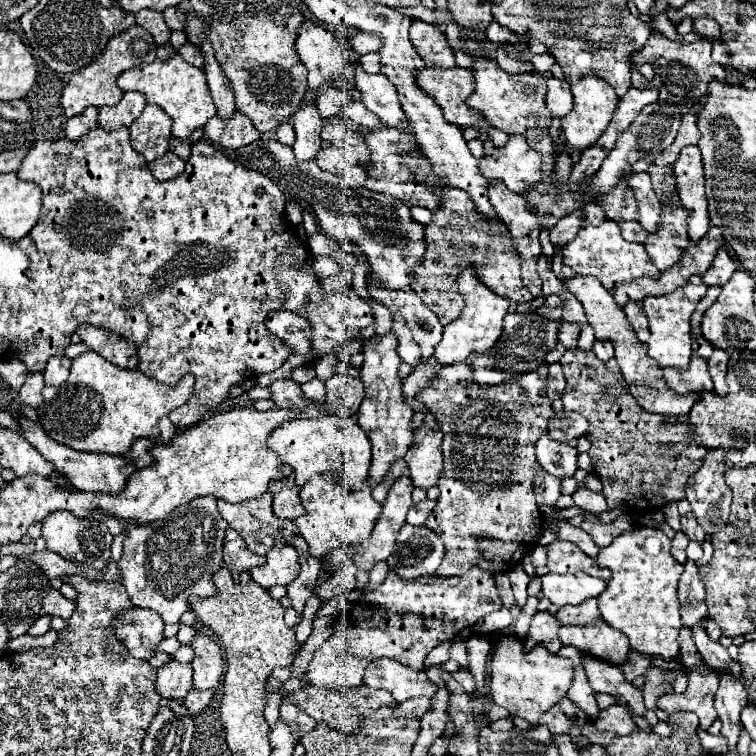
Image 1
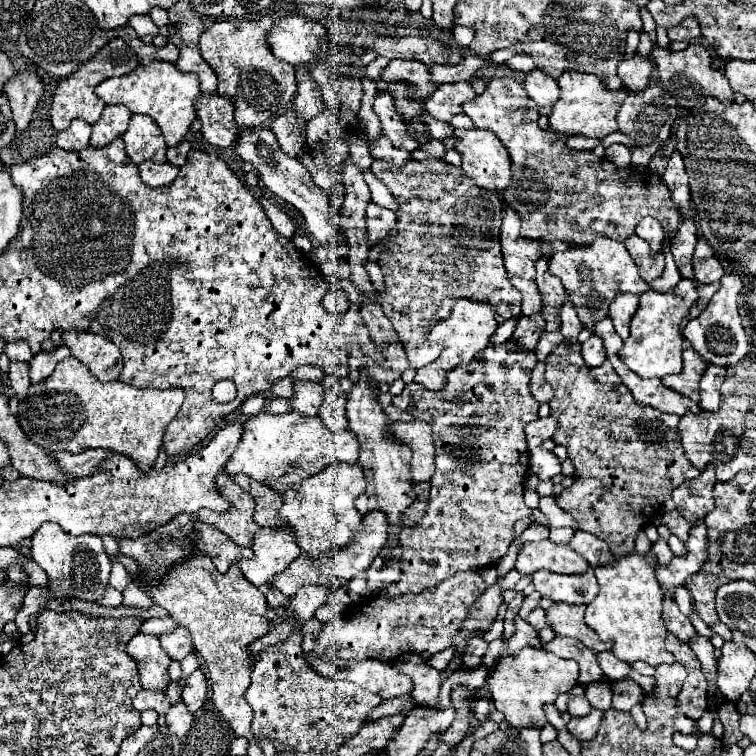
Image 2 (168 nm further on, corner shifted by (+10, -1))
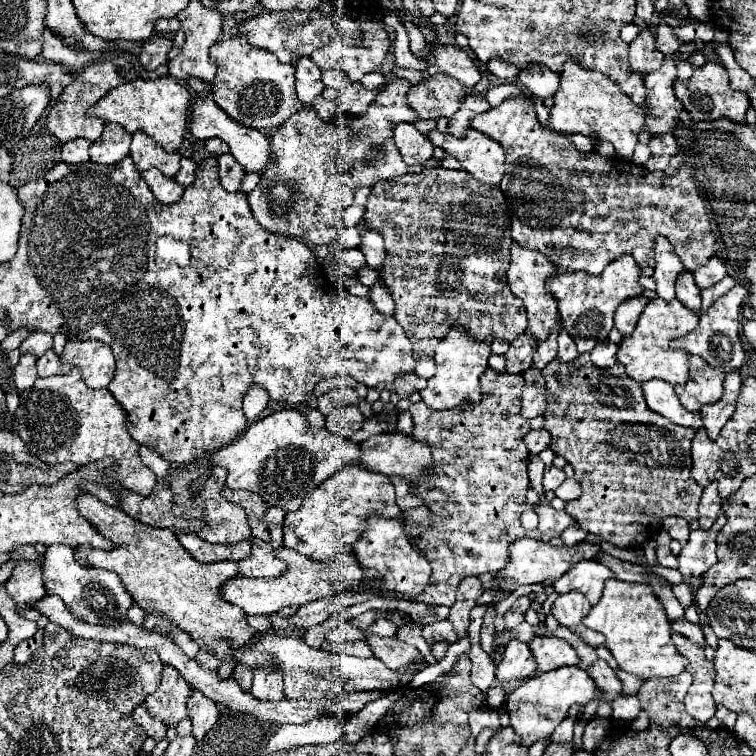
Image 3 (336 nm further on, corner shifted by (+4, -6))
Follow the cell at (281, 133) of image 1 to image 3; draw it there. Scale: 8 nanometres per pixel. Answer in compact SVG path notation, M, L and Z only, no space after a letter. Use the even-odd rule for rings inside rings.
M404 79L392 81L362 115L325 122L310 107L292 115L270 139L274 163L262 171L260 183L248 193L256 221L270 233L288 235L312 245L330 245L338 239L340 225L336 223L342 209L352 205L356 189L374 187L382 179L408 173L393 135L396 123L416 121L416 115L404 107L404 91L408 87L410 83Z

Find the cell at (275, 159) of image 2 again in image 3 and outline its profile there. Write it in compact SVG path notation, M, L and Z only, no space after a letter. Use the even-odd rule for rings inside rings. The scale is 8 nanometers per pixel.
M208 95L204 97L196 97L192 101L192 107L190 107L190 133L196 137L196 139L210 139L210 137L218 137L222 139L228 147L230 147L230 153L234 155L234 159L246 169L246 171L252 171L252 173L260 173L264 171L264 167L268 167L268 163L272 163L272 153L270 153L270 139L264 137L260 131L256 129L248 129L244 125L238 125L236 121L228 119L228 115L224 115L224 111L220 111L220 107L216 107L214 99Z

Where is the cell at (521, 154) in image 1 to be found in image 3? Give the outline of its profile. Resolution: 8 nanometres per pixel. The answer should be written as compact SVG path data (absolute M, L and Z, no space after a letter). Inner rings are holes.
M432 129L426 139L434 147L442 147L446 155L460 161L462 169L488 185L498 185L504 175L504 151L502 147L482 133L470 129L464 139L456 139L450 133Z

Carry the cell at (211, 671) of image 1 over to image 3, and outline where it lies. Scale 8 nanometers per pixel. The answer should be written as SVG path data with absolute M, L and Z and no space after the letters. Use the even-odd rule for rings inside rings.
M194 691L194 695L188 699L186 703L188 707L188 717L192 721L192 729L194 729L194 739L202 741L204 735L212 729L212 725L220 719L220 713L216 709L216 703L210 701L208 697L204 697L202 693Z

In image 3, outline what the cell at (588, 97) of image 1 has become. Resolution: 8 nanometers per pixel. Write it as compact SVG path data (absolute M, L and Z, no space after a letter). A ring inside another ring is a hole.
M566 61L560 73L560 89L554 95L554 107L550 109L548 127L562 135L580 133L596 141L610 141L616 147L620 159L630 161L634 145L638 141L638 131L644 125L644 109L640 109L612 79L600 71L582 69L574 61Z

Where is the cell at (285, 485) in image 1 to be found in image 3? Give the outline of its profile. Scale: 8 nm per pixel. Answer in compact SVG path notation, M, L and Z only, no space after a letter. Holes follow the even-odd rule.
M228 487L222 489L222 495L228 501L240 505L246 511L246 519L248 519L252 537L258 537L262 541L268 541L270 539L270 533L268 533L268 529L264 525L264 519L262 519L264 517L264 511L268 509L268 505L260 497L256 497L252 491L232 491Z

